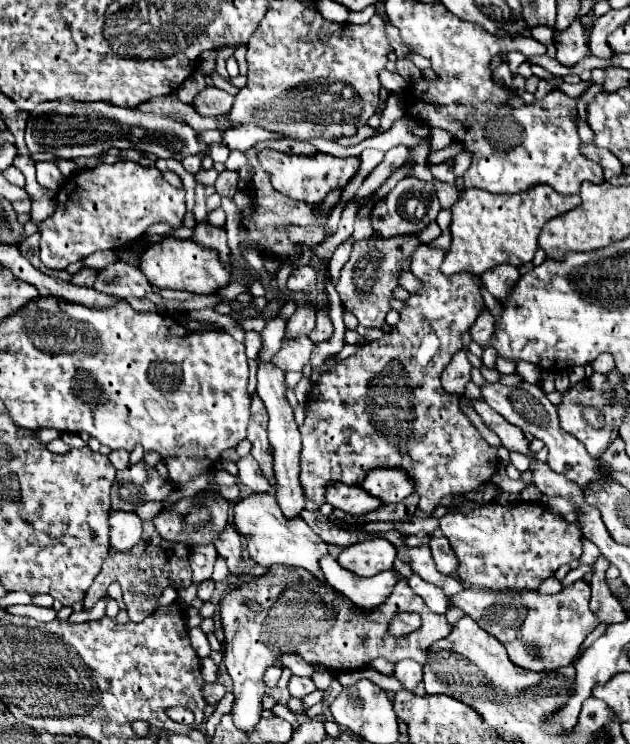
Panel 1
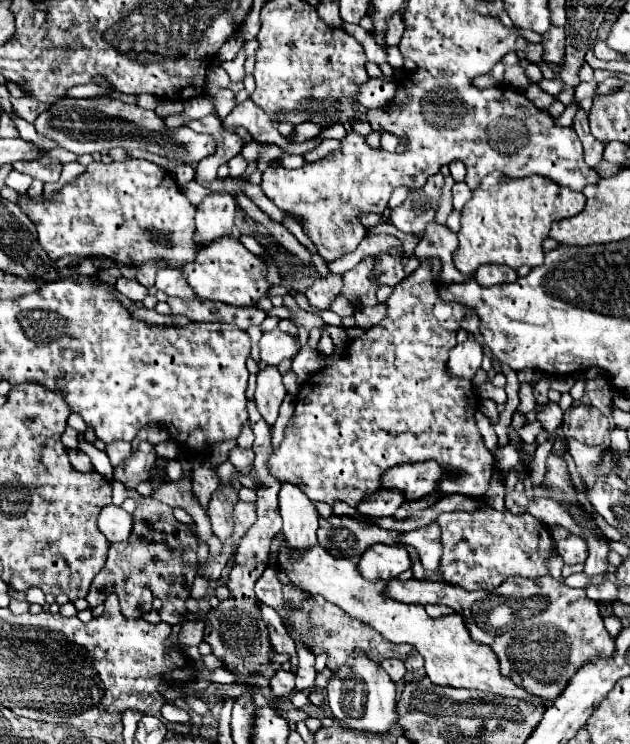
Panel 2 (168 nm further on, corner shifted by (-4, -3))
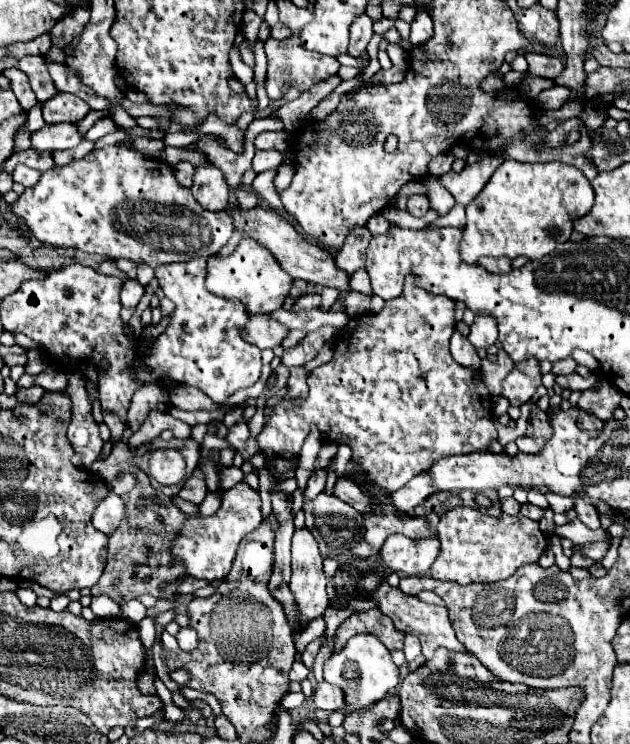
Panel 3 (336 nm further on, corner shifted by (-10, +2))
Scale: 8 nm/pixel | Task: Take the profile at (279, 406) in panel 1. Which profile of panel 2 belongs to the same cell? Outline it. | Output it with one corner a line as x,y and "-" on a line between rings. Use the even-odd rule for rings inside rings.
283,483
279,491
279,511
283,517
285,541
293,549
303,549
317,543
317,509
313,501
303,493
303,489
295,483

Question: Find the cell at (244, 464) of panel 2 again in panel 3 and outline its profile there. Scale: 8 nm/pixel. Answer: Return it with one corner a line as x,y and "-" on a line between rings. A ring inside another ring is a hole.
237,422
235,426
229,428
229,434
227,434
227,440
233,448
241,450
245,444
247,444
247,438
249,438
249,430
247,430
247,424
245,422

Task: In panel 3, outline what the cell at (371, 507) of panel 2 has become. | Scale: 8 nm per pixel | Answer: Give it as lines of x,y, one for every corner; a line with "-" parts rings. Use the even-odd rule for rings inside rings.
423,472
419,476
415,476
411,482
407,482
407,486
391,492
391,500
399,512
413,514
415,506
419,506
425,498
429,498
435,492
439,492
439,490
431,484
429,474

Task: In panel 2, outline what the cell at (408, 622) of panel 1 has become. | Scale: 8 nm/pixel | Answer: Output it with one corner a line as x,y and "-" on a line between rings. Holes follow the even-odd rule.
281,541
277,561
281,569
289,575
289,579
311,595
321,595
329,603
341,607
351,619
357,619
365,625
377,629
391,643
409,643
415,645
419,655
425,659
425,671
433,685
441,687
457,687
457,689
475,689
483,693
493,693
501,697
515,697
527,703
533,703
537,709
545,707
547,701
517,687
517,683
509,677
501,675
501,667
497,655
489,645
475,641
463,621
461,615
449,615
433,619
425,613
421,605
407,605
393,599
383,597
385,583
369,583
357,575
357,567
349,559
337,559
329,551
325,551
319,543
313,547
305,547
297,551

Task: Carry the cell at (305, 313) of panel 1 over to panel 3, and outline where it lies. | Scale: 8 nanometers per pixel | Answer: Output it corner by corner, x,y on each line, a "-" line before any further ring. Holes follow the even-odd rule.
357,226
353,228
343,246
337,250
337,256
335,256
335,262
341,270
345,270
347,274
353,274
357,268
363,268
365,266
365,250
367,250
367,244
371,240
371,232
365,228
365,226

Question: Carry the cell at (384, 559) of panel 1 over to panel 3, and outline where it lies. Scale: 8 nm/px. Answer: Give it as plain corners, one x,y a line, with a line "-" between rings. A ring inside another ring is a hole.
393,534
381,548
381,560
395,572
405,572
407,576
425,576
439,554
439,548
439,536
411,540
403,534

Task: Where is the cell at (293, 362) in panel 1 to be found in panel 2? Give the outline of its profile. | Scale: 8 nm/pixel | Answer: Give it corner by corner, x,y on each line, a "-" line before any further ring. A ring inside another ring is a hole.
279,329
263,331
263,337
259,341
261,349
261,361
267,365
279,365
283,359
293,359
299,353
299,337
283,333

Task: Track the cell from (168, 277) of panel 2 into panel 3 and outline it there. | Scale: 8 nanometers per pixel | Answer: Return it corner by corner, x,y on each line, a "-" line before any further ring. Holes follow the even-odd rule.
192,258
187,262
165,264
155,268
155,278
159,282
159,288
163,290
165,296
173,300
176,308
169,318
167,330
155,340
155,346
151,348
153,350
151,356
145,356
139,350
139,344
133,338
127,338
123,332
123,322
119,318
121,312
119,292
123,282
115,276
99,274
93,268
83,264
69,264
61,270
51,272
45,278
25,282
15,294
3,298
1,322
5,330
21,330
21,334
39,342
45,348
45,354
51,360
57,360
61,364
77,364
77,362
99,364
101,358
107,358
111,368
99,374
101,406
103,410
111,410
119,414
123,420
135,390
143,384
159,382
159,380
173,380
179,384
197,386
213,402
225,402
239,388
249,388
257,382
257,378
261,376
261,350
245,342
237,330
237,326
241,326
249,318
241,302
211,294
205,288
205,276
207,276
207,258

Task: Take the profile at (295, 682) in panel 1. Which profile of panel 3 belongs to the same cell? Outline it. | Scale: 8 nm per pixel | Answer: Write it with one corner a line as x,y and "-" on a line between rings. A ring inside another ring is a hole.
319,682
315,686
313,702
315,702
317,708
333,712
333,710
341,710
345,706
345,694
343,694
343,690
339,690
339,686
333,686
333,684
327,684
327,682

